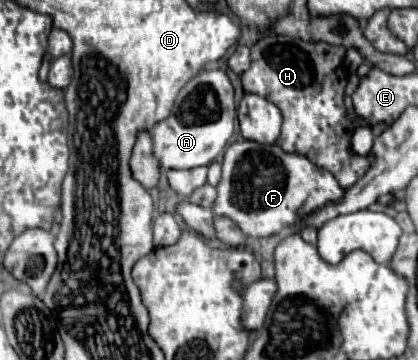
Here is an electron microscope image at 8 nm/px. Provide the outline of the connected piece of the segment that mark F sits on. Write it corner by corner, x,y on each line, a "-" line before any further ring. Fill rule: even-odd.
251,140
235,142
227,148
223,158
223,176
217,184
217,200
215,200
215,214
231,218
247,236
271,236
281,232
283,228
293,226
303,216
311,214
313,210
325,206
327,202
339,200
343,196
343,190
331,178
329,172
323,168
315,168
315,164
303,156
303,154
287,154
277,144
265,146

